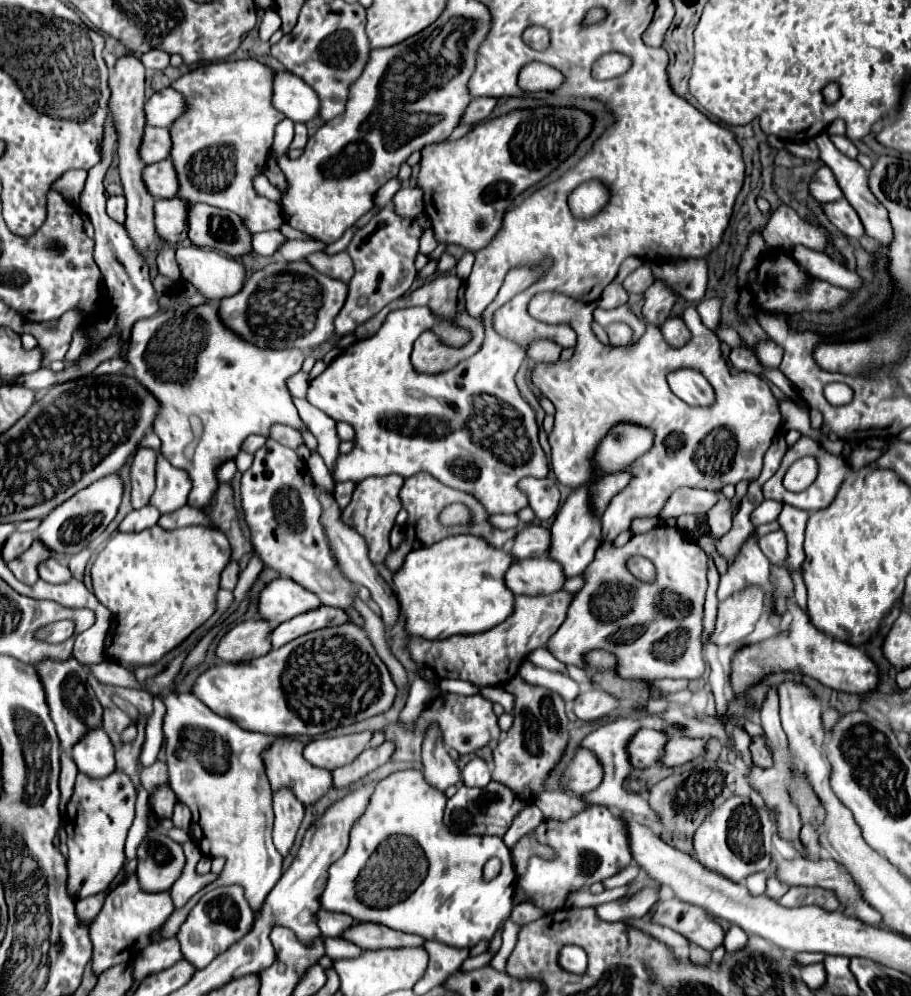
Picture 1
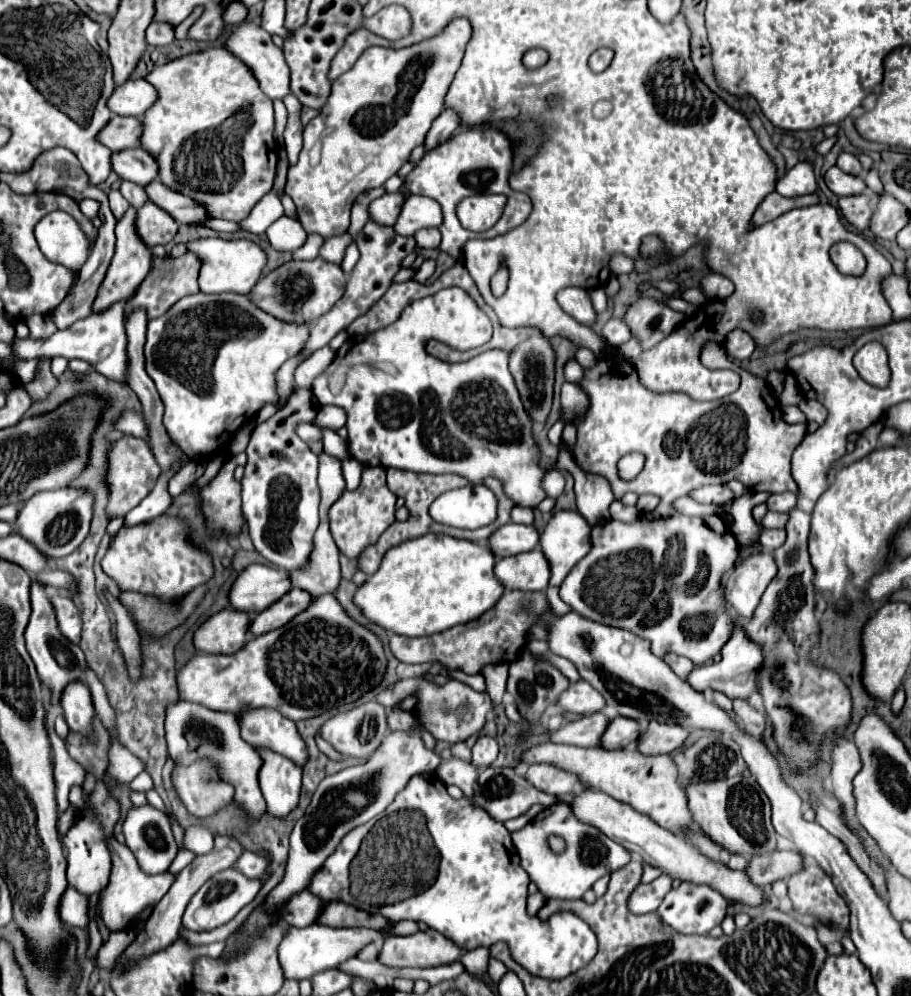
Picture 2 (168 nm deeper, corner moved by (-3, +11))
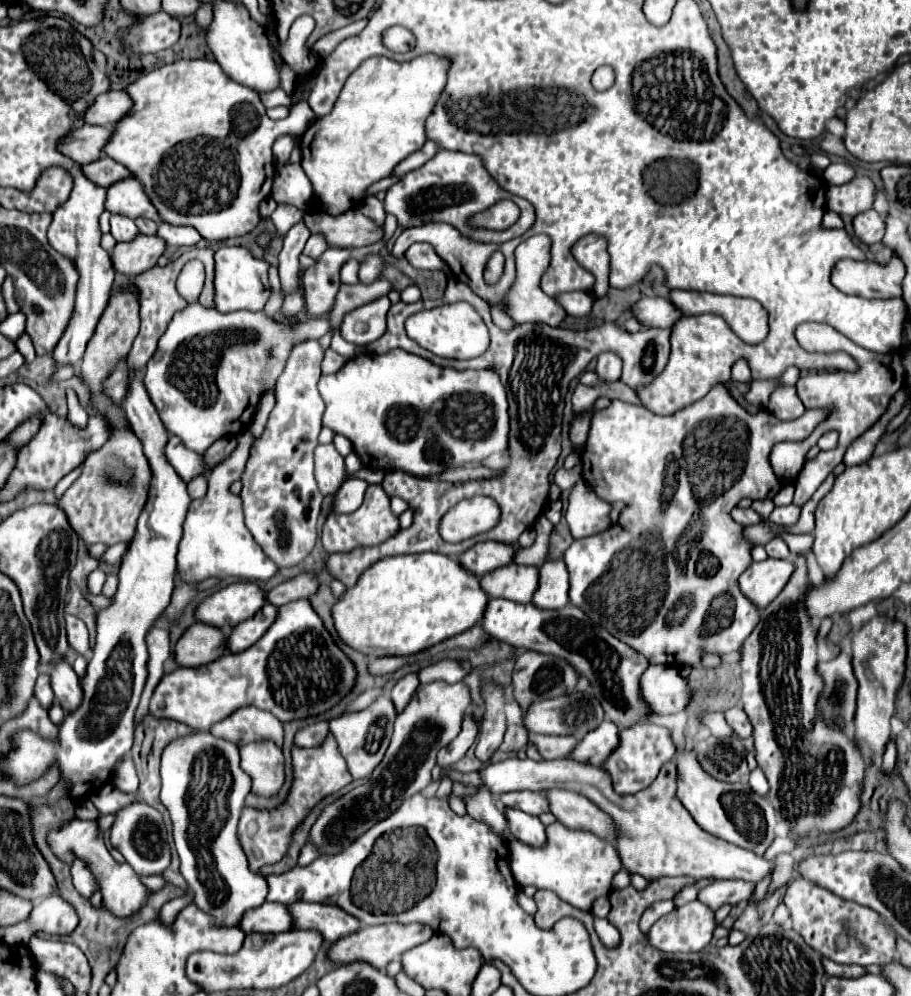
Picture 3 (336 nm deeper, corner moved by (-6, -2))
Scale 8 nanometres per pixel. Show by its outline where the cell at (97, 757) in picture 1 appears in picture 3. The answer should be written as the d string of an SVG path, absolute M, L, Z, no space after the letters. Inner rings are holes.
M69 660L53 662L49 672L51 672L51 686L55 692L55 702L67 714L73 714L73 710L81 706L81 680L73 672Z

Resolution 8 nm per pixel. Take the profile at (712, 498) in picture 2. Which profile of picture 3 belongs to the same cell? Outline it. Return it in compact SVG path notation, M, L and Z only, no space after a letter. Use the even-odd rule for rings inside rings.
M735 506L731 510L731 518L735 518L735 522L741 524L741 526L749 526L749 524L759 524L761 522L757 512L753 512L751 508L745 510L745 508L739 508L739 506Z

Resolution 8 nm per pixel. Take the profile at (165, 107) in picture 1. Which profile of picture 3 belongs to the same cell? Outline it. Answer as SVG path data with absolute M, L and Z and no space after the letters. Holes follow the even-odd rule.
M125 90L121 92L105 92L97 96L95 104L85 112L85 122L87 124L97 124L97 126L115 126L129 110L133 108L133 100L129 100L129 94Z

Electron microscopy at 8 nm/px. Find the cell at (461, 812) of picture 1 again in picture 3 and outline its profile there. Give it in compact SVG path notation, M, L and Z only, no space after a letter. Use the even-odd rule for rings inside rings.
M503 808L509 832L515 834L521 842L527 842L531 846L543 846L545 844L545 826L537 816L529 816L521 810Z

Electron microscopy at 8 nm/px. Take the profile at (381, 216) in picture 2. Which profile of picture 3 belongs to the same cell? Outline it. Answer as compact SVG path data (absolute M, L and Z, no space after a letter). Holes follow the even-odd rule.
M349 210L337 218L323 212L305 214L305 224L311 232L323 232L327 242L337 248L361 248L383 242L385 230L359 210Z

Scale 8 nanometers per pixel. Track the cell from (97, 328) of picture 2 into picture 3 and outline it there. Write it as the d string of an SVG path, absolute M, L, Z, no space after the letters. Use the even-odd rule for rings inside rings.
M125 362L119 366L125 366L131 376L129 394L125 396L125 402L121 402L121 408L133 432L141 440L153 472L149 498L137 522L135 536L121 560L119 588L113 596L113 604L97 614L97 642L93 648L93 658L87 666L87 676L81 680L85 692L81 708L63 720L57 742L43 740L31 730L17 732L13 736L13 750L3 762L5 774L9 774L17 784L27 784L39 778L49 768L49 764L57 760L61 774L69 780L71 798L77 800L89 796L95 788L111 780L117 762L131 750L135 710L147 680L149 654L145 646L145 632L169 604L177 564L177 544L181 538L185 514L191 504L185 482L163 456L167 430L149 398L149 392L145 390L141 376Z

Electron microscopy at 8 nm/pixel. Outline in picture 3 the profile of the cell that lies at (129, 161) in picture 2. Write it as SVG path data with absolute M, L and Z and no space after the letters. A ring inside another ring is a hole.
M105 156L91 164L85 164L83 172L89 180L105 188L113 186L113 182L121 182L121 178L133 178L133 174L125 170L125 166L119 166L119 162L113 162L111 158L105 158Z

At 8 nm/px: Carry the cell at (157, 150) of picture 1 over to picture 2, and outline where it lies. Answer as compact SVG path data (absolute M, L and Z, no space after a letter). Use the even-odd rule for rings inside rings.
M114 115L98 133L98 141L112 151L138 147L138 119Z

